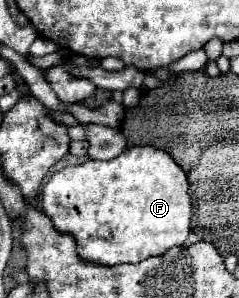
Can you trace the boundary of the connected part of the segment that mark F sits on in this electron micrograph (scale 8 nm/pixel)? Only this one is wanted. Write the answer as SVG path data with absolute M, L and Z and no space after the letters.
M129 147L125 149L117 159L111 161L85 161L79 165L69 165L61 171L57 171L49 183L43 185L43 211L45 215L51 217L51 221L55 223L55 229L59 231L67 231L77 239L77 251L83 259L93 261L93 263L103 263L103 265L119 265L119 263L139 263L147 257L153 255L163 255L167 249L175 247L175 245L183 245L185 239L191 233L191 197L189 197L189 183L185 177L185 171L171 159L171 155L167 151L155 149L155 147Z

